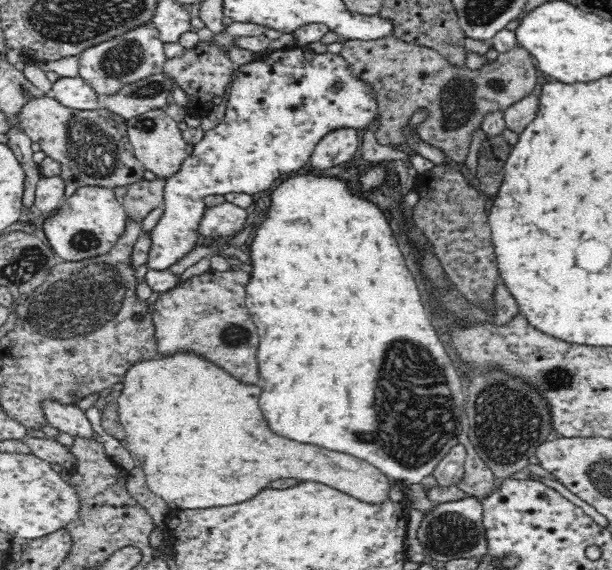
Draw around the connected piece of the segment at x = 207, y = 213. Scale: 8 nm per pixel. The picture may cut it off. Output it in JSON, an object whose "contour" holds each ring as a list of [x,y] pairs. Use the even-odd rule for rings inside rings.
{"contour":[[[224,202],[210,209],[202,210],[200,221],[200,235],[206,235],[206,239],[234,236],[240,232],[242,224],[246,221],[246,211],[232,203]]]}

